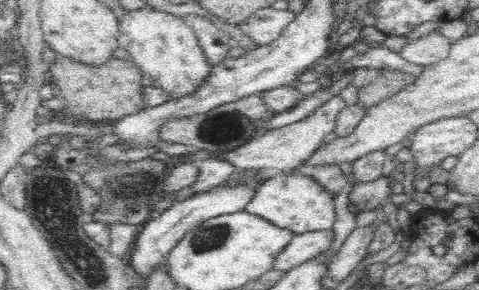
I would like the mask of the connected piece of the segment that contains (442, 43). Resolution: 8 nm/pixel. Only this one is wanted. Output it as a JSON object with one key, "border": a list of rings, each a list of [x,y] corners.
{"border":[[[432,31],[415,41],[409,40],[399,53],[404,60],[427,67],[446,58],[451,44],[440,31]]]}

